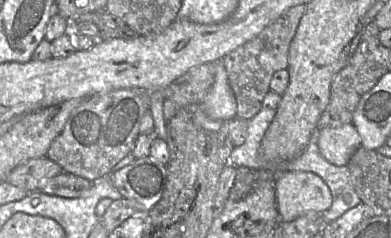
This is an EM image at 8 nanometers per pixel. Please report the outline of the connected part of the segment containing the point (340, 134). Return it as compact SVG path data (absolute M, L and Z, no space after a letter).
M353 123L320 130L318 146L321 155L331 164L345 166L361 146L360 135Z

